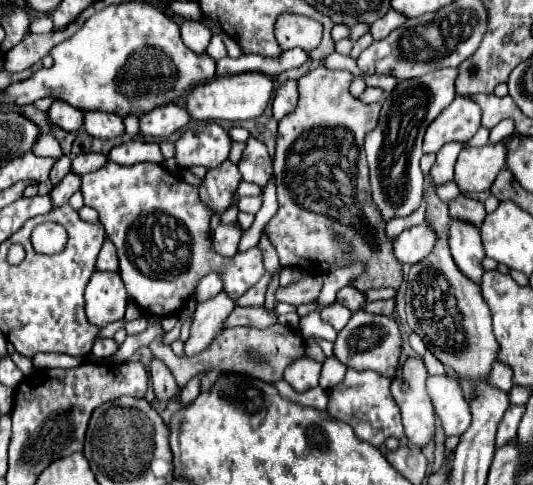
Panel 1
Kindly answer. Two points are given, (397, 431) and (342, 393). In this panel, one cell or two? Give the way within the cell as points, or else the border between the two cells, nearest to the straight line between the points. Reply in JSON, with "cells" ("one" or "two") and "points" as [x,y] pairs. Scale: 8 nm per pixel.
{"cells":"one","points":[[392,424],[384,405]]}

